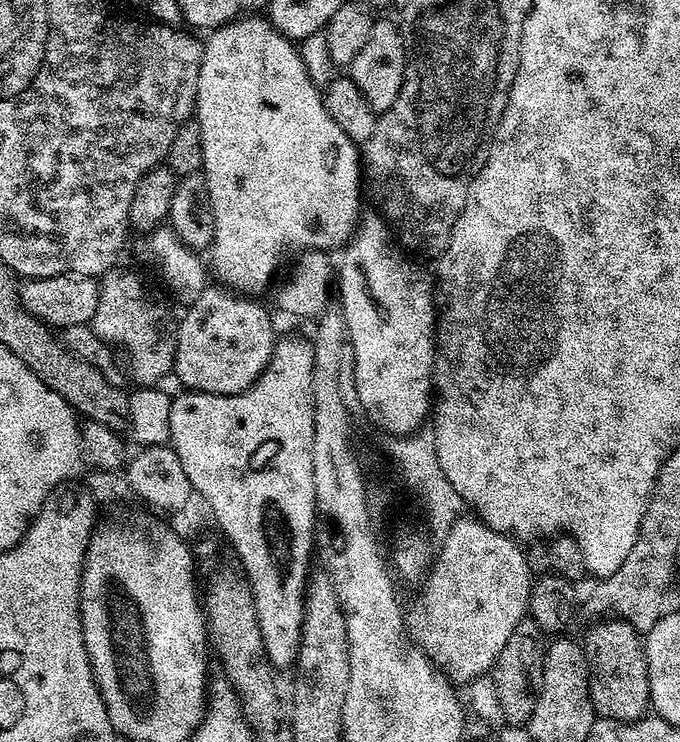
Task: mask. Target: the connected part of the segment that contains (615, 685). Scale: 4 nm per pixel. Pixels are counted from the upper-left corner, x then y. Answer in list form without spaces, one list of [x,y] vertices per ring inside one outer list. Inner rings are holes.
[[[604,618],[582,639],[588,658],[589,694],[597,717],[629,724],[649,715],[652,699],[648,681],[648,663],[644,653],[641,633],[627,620]]]

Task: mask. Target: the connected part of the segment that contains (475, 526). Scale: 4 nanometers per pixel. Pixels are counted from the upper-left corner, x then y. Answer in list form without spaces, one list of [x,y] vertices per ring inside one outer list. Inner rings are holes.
[[[467,514],[461,515],[450,526],[448,532],[443,533],[444,540],[438,544],[438,551],[435,553],[434,559],[430,564],[430,571],[427,573],[426,581],[428,585],[424,588],[424,593],[413,602],[412,605],[407,605],[406,608],[406,636],[411,643],[415,644],[449,680],[456,686],[467,686],[472,681],[477,680],[479,676],[486,676],[491,673],[492,667],[496,665],[498,654],[502,654],[502,646],[506,646],[506,642],[510,642],[510,634],[514,634],[514,630],[520,624],[525,623],[528,616],[528,596],[532,592],[532,582],[534,579],[534,572],[528,569],[528,560],[524,557],[524,552],[519,543],[513,537],[503,532],[493,532],[487,524],[481,522],[479,519],[470,517]]]

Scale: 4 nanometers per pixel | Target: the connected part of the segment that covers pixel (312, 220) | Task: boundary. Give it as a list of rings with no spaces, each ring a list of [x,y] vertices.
[[[245,14],[237,19],[232,20],[229,24],[223,24],[221,28],[211,29],[207,33],[208,40],[203,41],[204,46],[204,61],[202,62],[202,70],[198,74],[198,90],[196,91],[196,111],[194,113],[194,122],[200,127],[200,133],[202,134],[202,162],[204,167],[202,169],[202,175],[206,182],[206,190],[208,191],[208,197],[210,198],[210,206],[212,207],[212,213],[214,214],[214,238],[212,239],[212,246],[210,249],[210,257],[212,256],[212,266],[210,262],[211,275],[217,276],[219,283],[223,287],[237,293],[243,294],[248,298],[259,297],[259,292],[264,292],[268,287],[273,287],[272,279],[276,276],[276,271],[280,268],[280,263],[287,258],[288,252],[291,254],[299,254],[301,252],[323,252],[327,253],[328,248],[336,248],[336,250],[343,249],[344,245],[352,239],[353,232],[356,231],[357,224],[362,219],[362,211],[360,212],[360,176],[362,177],[362,152],[357,144],[350,138],[346,138],[346,133],[342,131],[342,126],[338,126],[338,122],[334,122],[334,118],[330,118],[330,114],[326,110],[324,105],[324,98],[321,89],[310,78],[310,74],[306,70],[306,66],[302,62],[297,45],[288,37],[283,36],[267,18],[260,14]]]

